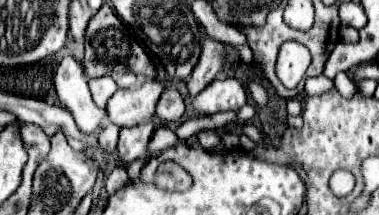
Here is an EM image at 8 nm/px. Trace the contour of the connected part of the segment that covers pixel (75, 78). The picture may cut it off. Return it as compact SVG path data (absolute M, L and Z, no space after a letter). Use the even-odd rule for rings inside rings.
M68 37L65 46L73 49L73 55L64 57L60 61L54 75L54 87L56 87L60 103L72 113L78 129L86 135L92 135L102 125L106 111L96 107L90 97L88 81L82 67L84 45Z

